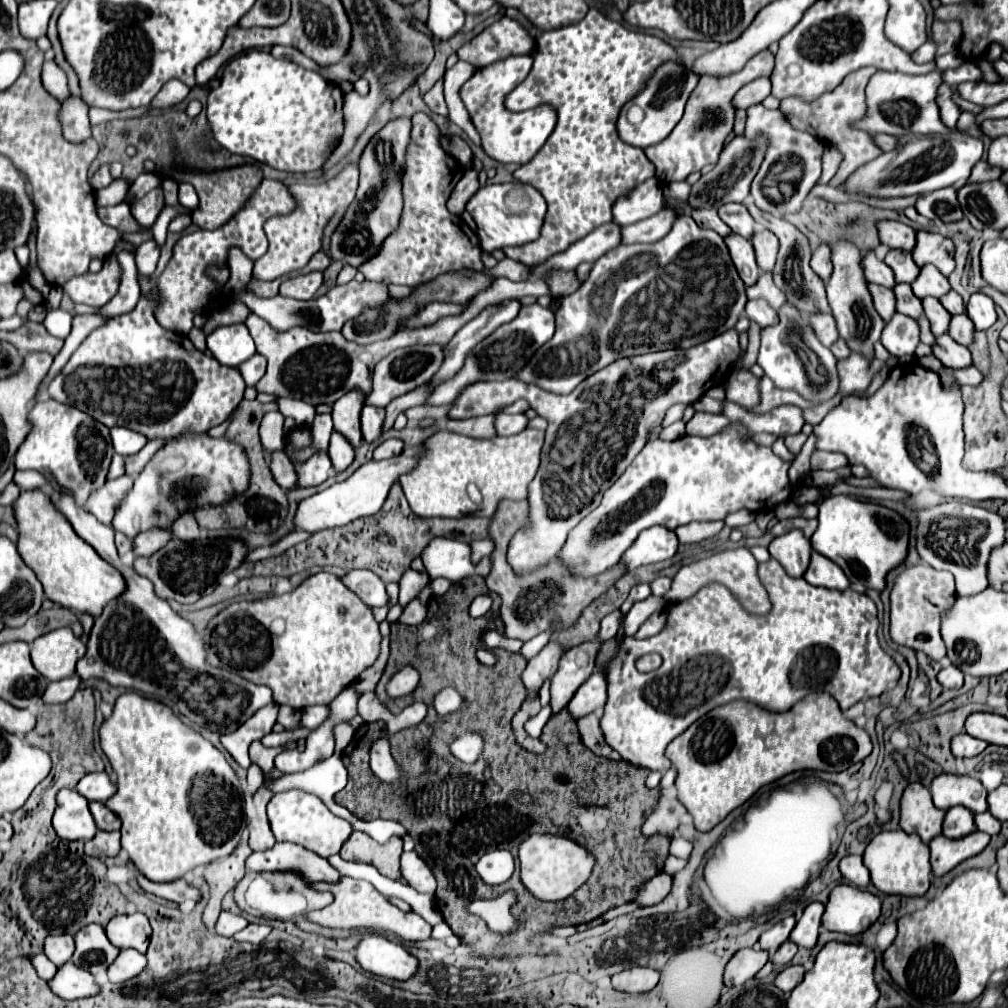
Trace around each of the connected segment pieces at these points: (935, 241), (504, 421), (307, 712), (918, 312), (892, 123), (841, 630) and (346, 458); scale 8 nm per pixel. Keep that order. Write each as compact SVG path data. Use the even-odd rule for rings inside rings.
M917 232L917 246L913 250L913 260L917 266L933 264L945 276L955 270L955 244L951 238L933 232Z
M499 414L495 418L495 428L499 430L499 436L513 436L527 428L529 418L525 414Z
M311 706L311 708L305 708L303 710L303 720L301 720L301 726L303 728L317 728L325 718L327 718L327 706Z
M897 284L893 292L897 296L897 312L901 312L905 316L911 316L915 320L919 320L923 316L921 300L915 298L915 294L913 294L909 284Z
M956 51L943 54L935 60L935 70L929 74L903 74L903 72L885 72L879 70L867 84L867 116L859 122L857 128L869 134L939 134L947 128L939 120L939 108L935 104L935 92L943 82L943 72L963 64L964 58Z
M777 560L759 564L759 580L765 590L771 592L771 612L765 616L743 610L743 604L727 586L711 582L693 598L669 604L665 608L669 616L667 626L657 636L623 640L619 654L607 668L609 700L601 718L601 730L607 744L611 744L623 760L649 770L667 772L671 768L671 760L665 758L667 744L683 734L695 720L733 700L747 700L773 712L787 712L811 692L829 692L839 702L841 710L847 710L859 700L881 696L897 684L901 670L879 644L877 608L869 596L851 588L837 592L811 586L803 578L789 576ZM651 652L661 654L663 664L657 670L643 674L635 668L635 662Z
M331 434L331 442L329 442L329 458L333 462L333 470L335 474L347 470L347 466L353 462L353 448L351 444L341 436L341 434Z

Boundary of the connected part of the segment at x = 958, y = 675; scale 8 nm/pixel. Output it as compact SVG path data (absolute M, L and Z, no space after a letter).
M949 666L937 674L937 680L943 688L961 688L963 686L963 672L955 666Z

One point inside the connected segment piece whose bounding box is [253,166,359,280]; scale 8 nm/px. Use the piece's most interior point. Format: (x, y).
(293, 238)

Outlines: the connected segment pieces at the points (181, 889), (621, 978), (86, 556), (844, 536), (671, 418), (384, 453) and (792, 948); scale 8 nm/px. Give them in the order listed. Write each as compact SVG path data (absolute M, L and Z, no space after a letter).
M137 876L137 882L139 882L139 886L145 892L153 892L155 896L165 898L165 900L171 900L171 902L177 902L177 904L181 904L183 898L185 900L193 900L193 902L199 902L201 900L201 892L197 888L193 888L191 884L187 884L187 880L183 880L183 878L179 882L159 884L159 882L147 880L145 876Z
M633 966L627 968L611 978L613 986L623 992L647 992L659 982L659 970L645 968L645 966Z
M23 490L13 508L19 522L19 554L23 554L23 560L31 564L51 602L97 618L111 600L119 598L123 590L127 590L127 582L121 572L109 566L109 562L103 562L103 558L95 554L95 548L87 546L87 542L71 530L67 518L47 502L45 492Z
M831 496L819 504L817 520L819 526L811 536L813 550L841 566L849 580L861 580L867 588L881 592L887 572L899 566L907 556L909 524L889 508L859 502L851 496Z
M676 404L671 406L666 412L664 420L662 422L662 426L669 426L672 423L681 420L683 418L683 414L685 409L687 408L686 404Z
M391 438L391 440L381 442L381 444L375 448L373 458L393 458L393 456L401 454L401 450L403 450L403 442L397 440L397 438Z
M787 940L787 942L775 952L773 964L777 964L777 966L787 966L787 964L793 960L795 954L797 954L797 944L793 944L793 942Z

